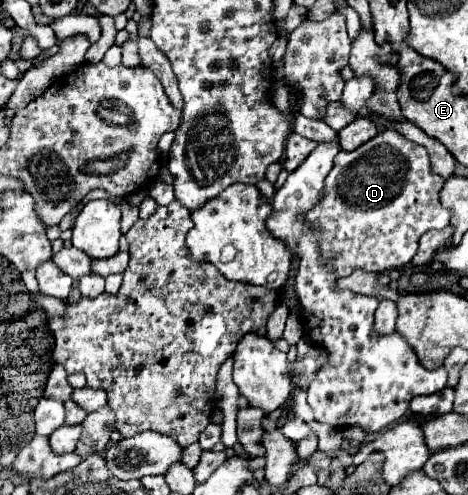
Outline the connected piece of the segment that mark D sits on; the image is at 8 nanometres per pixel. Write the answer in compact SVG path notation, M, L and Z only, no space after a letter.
M386 129L382 133L378 133L374 139L370 139L366 145L360 145L358 149L354 151L340 151L334 159L334 167L330 171L330 175L326 177L326 193L324 193L324 199L308 213L308 219L312 223L318 225L316 233L318 233L318 239L320 239L320 247L322 247L322 255L324 257L334 257L334 269L340 277L346 277L346 275L352 275L356 269L362 269L362 271L374 271L374 273L380 273L380 271L386 271L386 269L394 269L394 267L402 267L406 263L412 261L412 257L416 255L418 251L418 239L422 237L422 233L426 233L428 229L444 229L450 221L450 211L444 209L438 201L438 193L444 185L444 179L438 177L432 169L430 169L430 159L428 159L428 153L424 147L408 141L406 137L402 137L400 133L392 131L392 129Z

